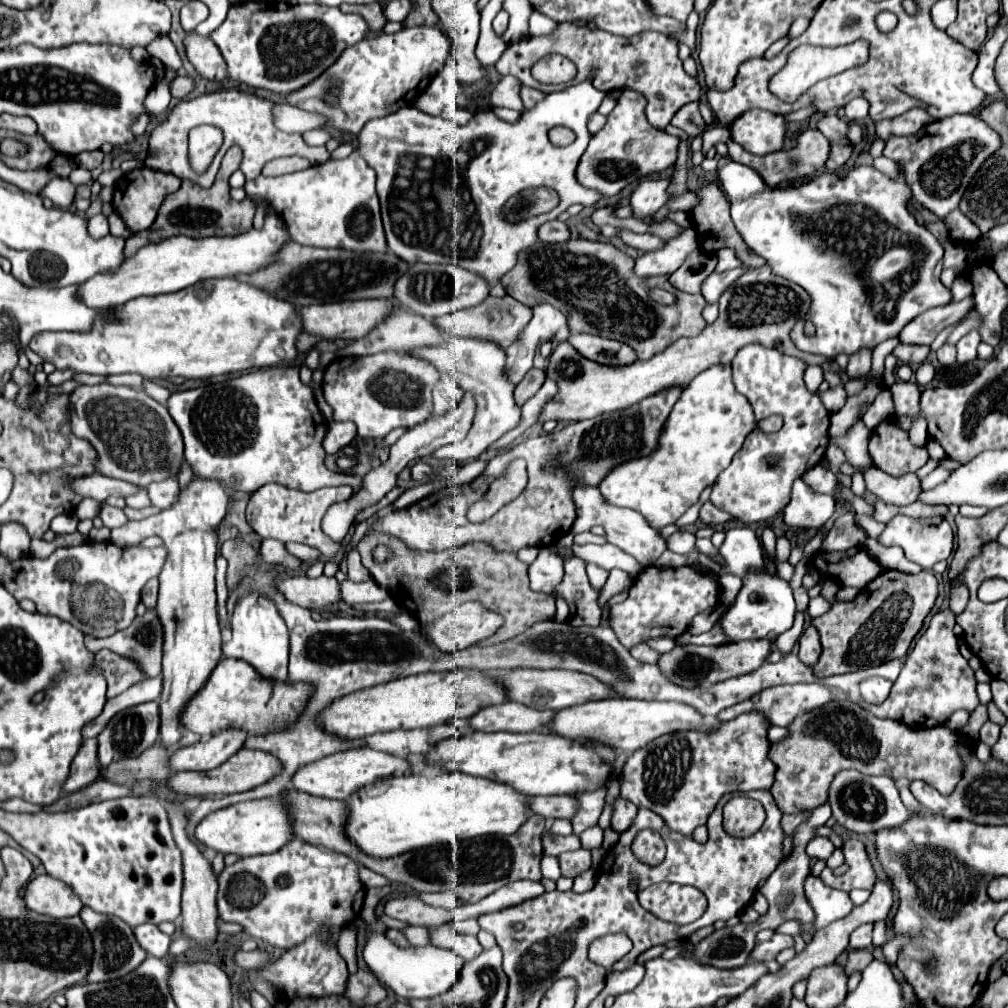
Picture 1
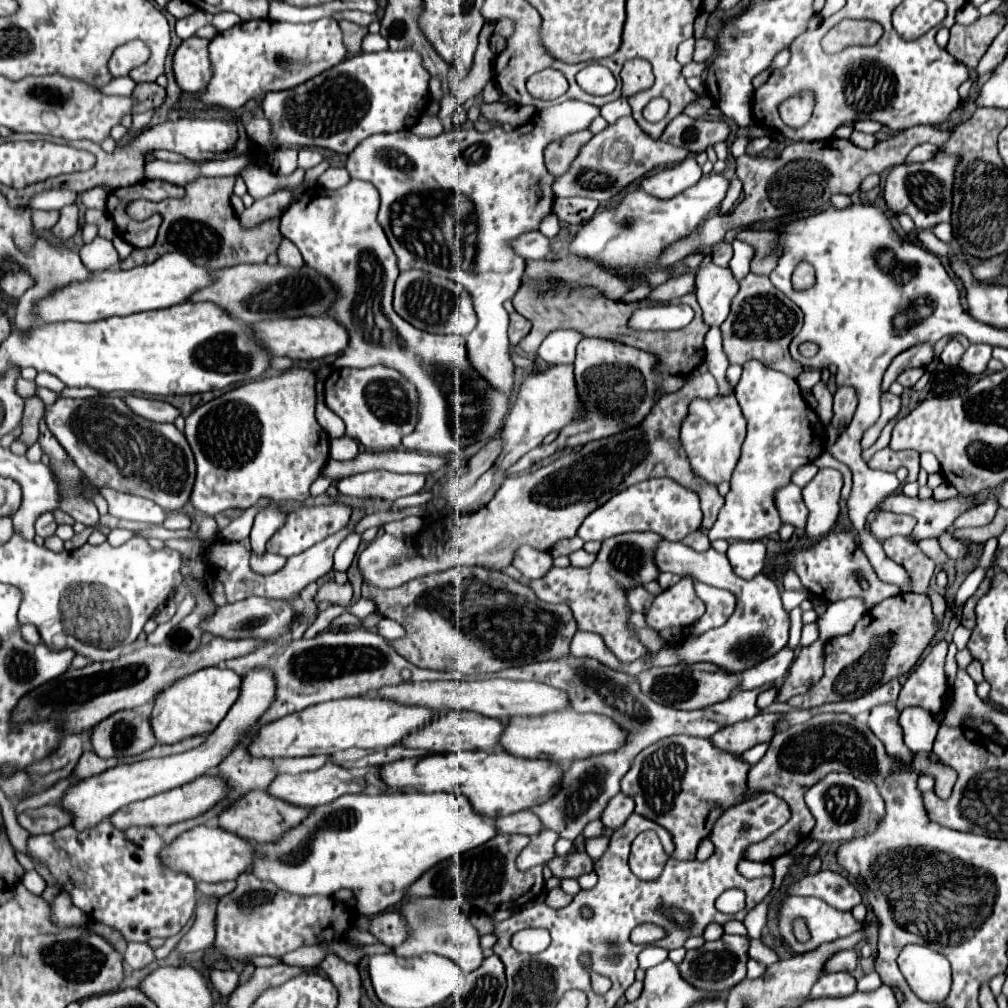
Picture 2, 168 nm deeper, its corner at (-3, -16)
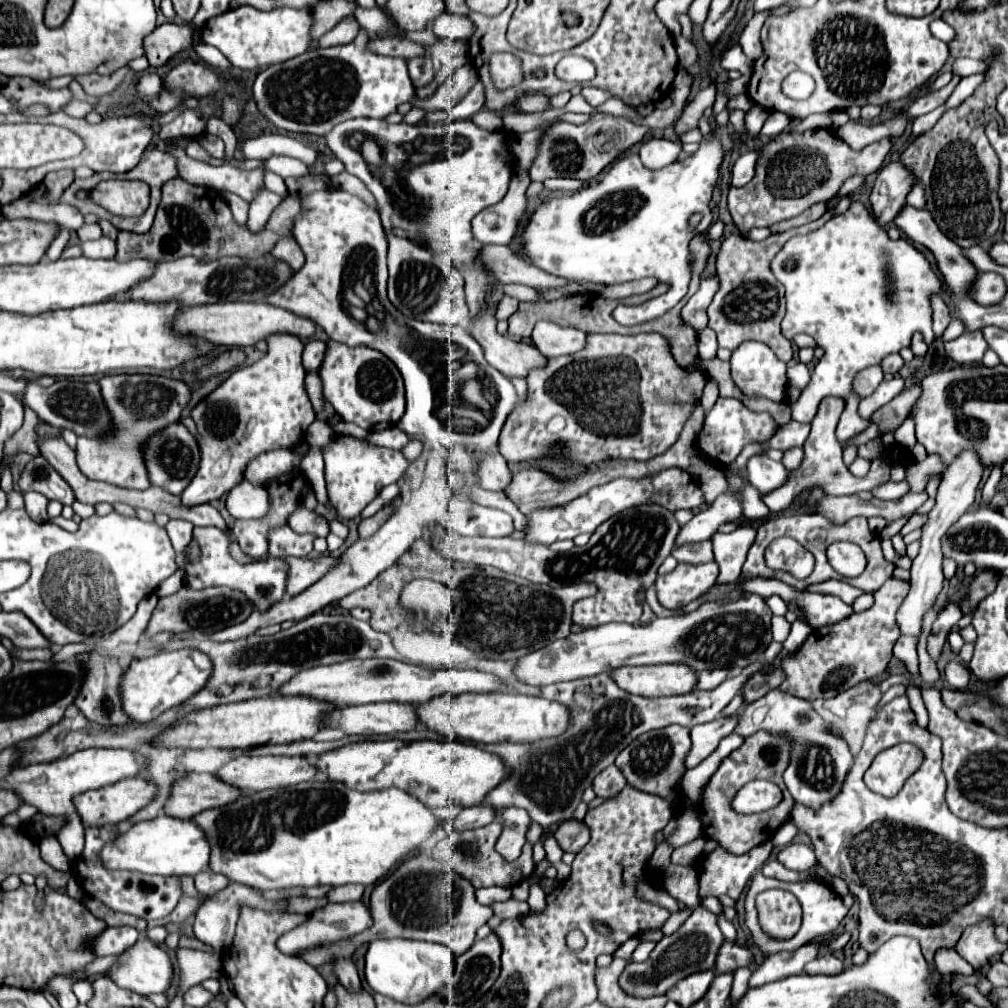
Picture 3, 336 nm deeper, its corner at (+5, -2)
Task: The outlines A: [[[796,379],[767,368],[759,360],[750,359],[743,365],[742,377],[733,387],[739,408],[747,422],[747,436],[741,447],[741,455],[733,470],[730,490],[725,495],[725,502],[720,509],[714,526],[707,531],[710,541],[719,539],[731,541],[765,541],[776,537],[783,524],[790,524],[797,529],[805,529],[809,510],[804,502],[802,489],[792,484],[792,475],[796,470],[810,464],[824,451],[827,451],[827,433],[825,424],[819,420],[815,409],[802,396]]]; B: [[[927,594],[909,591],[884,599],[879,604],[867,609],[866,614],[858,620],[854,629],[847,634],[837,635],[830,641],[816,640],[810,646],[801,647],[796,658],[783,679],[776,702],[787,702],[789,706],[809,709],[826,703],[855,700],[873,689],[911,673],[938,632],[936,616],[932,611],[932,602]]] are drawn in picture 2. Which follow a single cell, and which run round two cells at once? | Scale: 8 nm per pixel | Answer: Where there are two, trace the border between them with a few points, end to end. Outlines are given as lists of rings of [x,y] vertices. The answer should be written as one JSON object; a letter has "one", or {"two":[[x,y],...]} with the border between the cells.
{"A":{"two":[[791,483],[787,483],[775,495],[777,511],[784,523]]},"B":{"two":[[825,643],[821,676],[803,693],[794,695],[786,701]]}}

